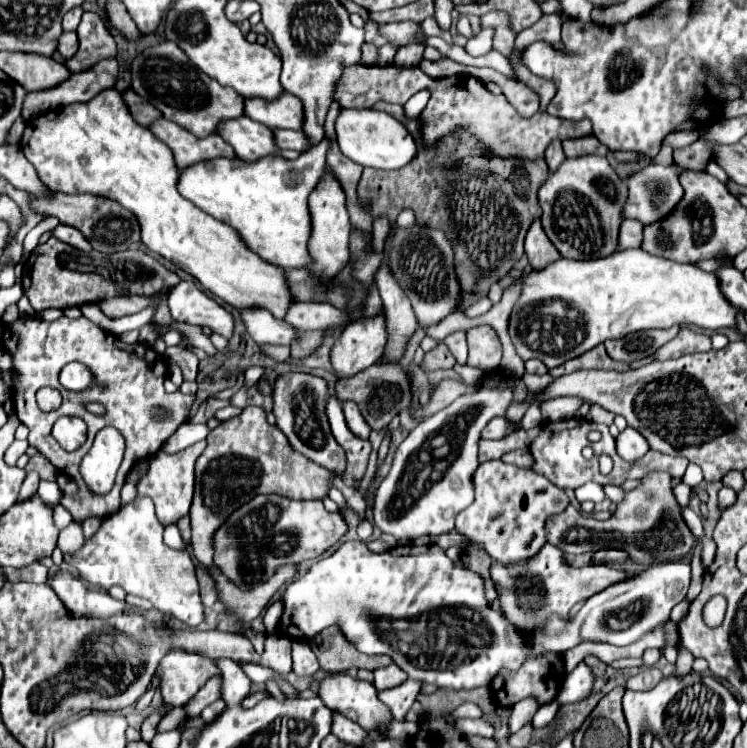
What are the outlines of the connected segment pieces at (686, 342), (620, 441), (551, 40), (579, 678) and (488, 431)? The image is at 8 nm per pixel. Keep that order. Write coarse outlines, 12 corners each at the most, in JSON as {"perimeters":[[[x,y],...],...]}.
{"perimeters":[[[690,328],[664,344],[656,360],[710,350],[710,338]],[[626,428],[616,438],[618,454],[634,462],[648,452],[646,438]],[[544,14],[518,34],[514,52],[534,40],[546,40],[566,52],[560,40],[560,16]],[[582,662],[568,674],[558,702],[584,700],[592,690],[592,670]],[[504,417],[493,418],[482,439],[499,440],[512,430]]]}

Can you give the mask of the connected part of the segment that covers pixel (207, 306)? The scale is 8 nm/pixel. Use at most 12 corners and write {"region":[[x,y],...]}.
{"region":[[194,282],[168,292],[174,320],[232,336],[234,318]]}

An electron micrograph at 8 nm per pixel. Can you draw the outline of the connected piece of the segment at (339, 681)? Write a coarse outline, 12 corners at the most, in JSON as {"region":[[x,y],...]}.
{"region":[[326,676],[318,696],[366,730],[392,718],[370,682]]}

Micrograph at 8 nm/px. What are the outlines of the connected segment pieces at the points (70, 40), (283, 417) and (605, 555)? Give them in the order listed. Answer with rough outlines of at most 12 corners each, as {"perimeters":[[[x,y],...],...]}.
{"perimeters":[[[62,32],[58,52],[62,58],[74,56],[78,50],[76,32]],[[312,374],[280,376],[274,416],[290,446],[342,478],[330,432],[328,386]],[[598,550],[592,564],[626,562],[628,554],[622,550]]]}

